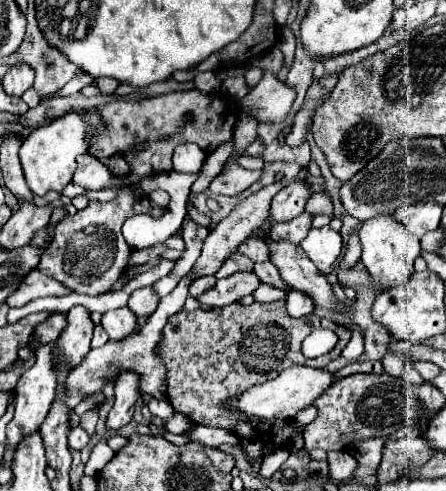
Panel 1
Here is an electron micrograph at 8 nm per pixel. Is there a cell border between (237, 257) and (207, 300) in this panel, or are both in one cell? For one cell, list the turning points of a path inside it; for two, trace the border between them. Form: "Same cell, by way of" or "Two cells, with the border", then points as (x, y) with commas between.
Two cells, with the border (216, 279), (227, 278), (227, 276), (232, 276), (233, 274), (235, 274), (235, 272), (254, 271)

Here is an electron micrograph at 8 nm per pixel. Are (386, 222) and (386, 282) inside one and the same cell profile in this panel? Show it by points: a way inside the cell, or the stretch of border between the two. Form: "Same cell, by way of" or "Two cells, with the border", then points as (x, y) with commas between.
Same cell, by way of (378, 246), (388, 264)

